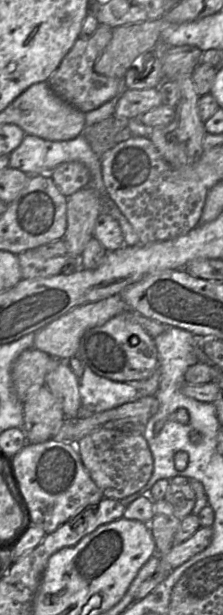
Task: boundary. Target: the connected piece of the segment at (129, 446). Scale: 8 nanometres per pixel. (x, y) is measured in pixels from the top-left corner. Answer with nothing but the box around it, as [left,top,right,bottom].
[75,427,153,500]

